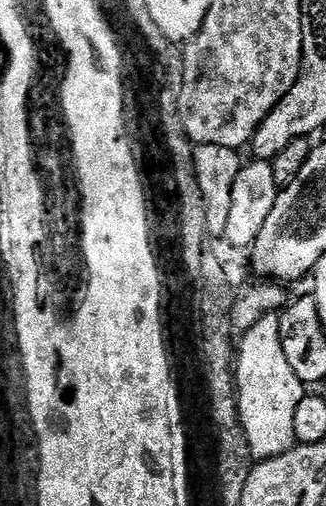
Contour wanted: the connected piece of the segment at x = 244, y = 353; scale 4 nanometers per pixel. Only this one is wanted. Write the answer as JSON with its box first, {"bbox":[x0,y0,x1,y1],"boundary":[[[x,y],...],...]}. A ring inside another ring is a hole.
{"bbox":[236,314,306,460],"boundary":[[[277,314],[268,315],[240,341],[236,353],[236,378],[239,417],[242,419],[250,454],[255,460],[271,459],[296,445],[293,418],[306,387],[292,373],[282,344],[282,324]],[[242,341],[242,347],[241,347]]]}

